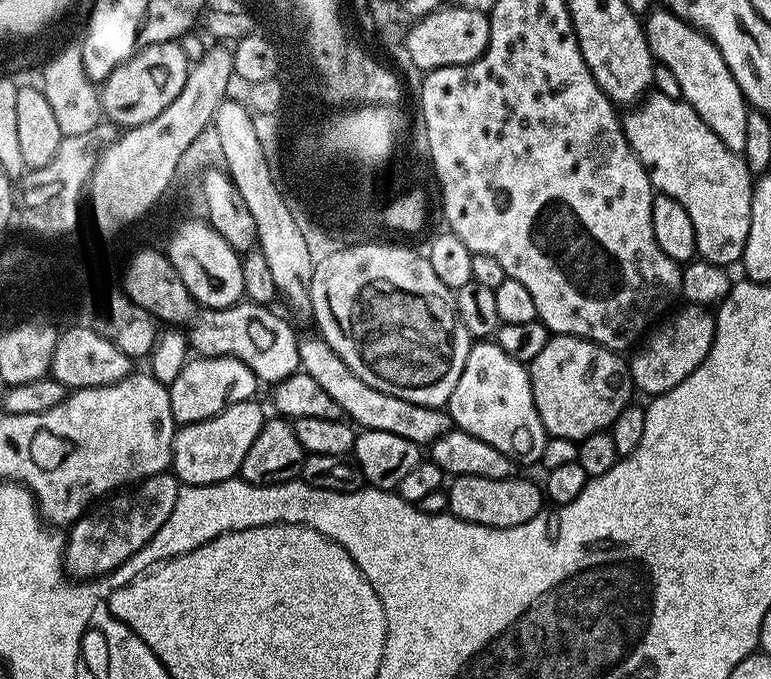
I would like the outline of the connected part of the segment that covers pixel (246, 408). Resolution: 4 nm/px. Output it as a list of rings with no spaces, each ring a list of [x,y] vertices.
[[[250,399],[229,404],[217,416],[177,427],[170,468],[181,485],[217,484],[239,473],[242,458],[254,446],[254,438],[258,438],[258,430],[262,430],[266,419],[263,406],[256,403]]]

